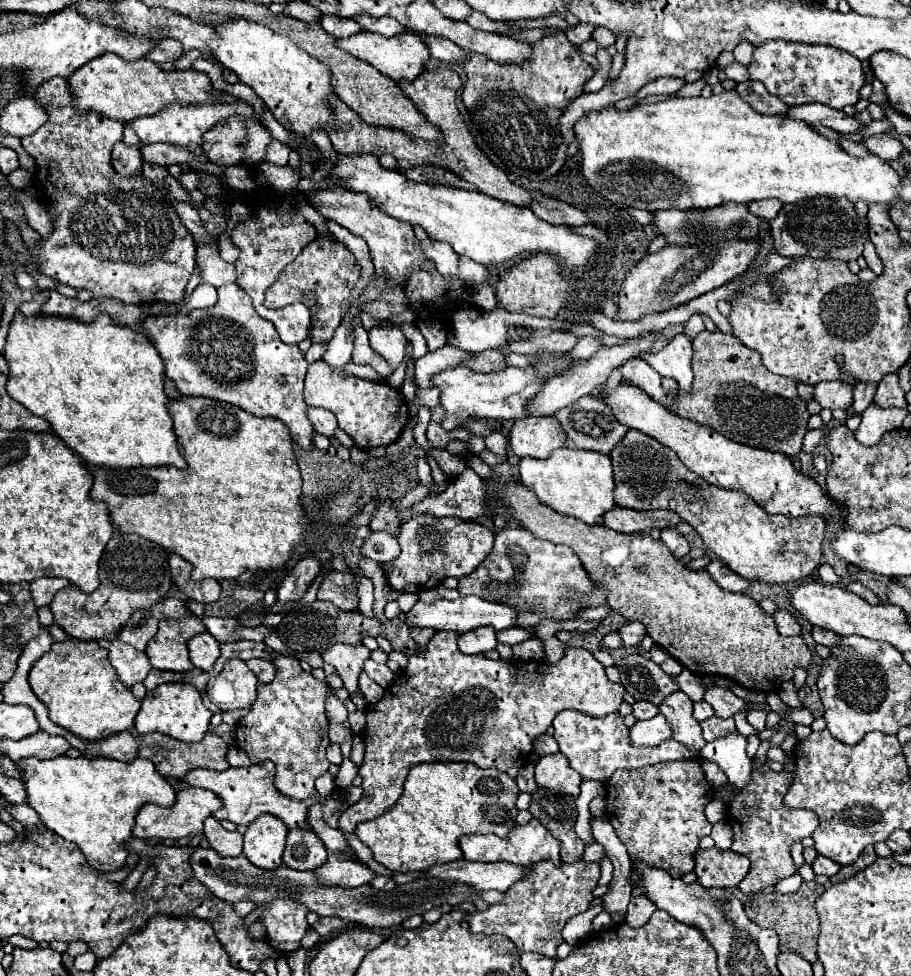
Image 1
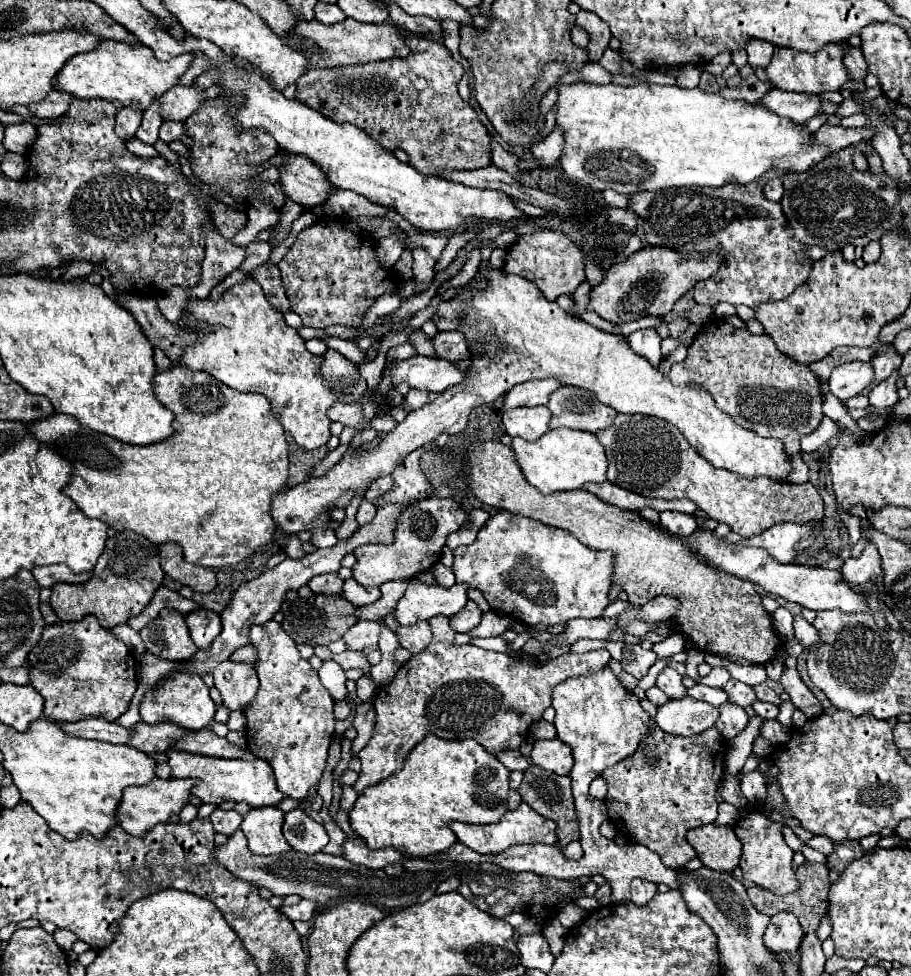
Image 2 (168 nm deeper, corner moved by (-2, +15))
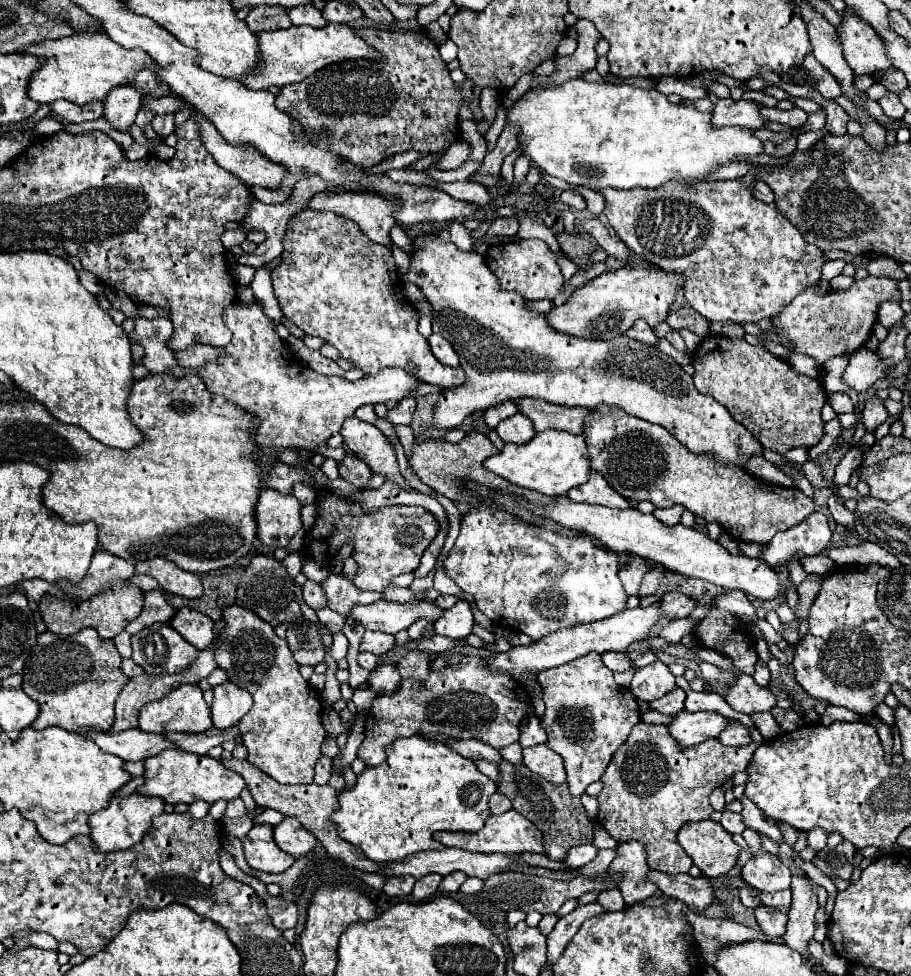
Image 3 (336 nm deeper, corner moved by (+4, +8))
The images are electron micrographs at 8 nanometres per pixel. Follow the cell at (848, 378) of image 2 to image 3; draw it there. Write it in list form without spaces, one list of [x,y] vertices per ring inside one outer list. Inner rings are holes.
[[[860,347],[850,355],[850,363],[844,371],[844,381],[856,391],[866,391],[878,379],[886,377],[888,369],[890,367],[878,353],[870,351],[866,347]]]

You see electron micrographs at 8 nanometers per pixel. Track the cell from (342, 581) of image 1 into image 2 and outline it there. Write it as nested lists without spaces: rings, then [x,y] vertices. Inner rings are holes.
[[[330,572],[326,576],[314,576],[314,580],[310,580],[310,590],[314,590],[316,594],[342,594],[342,584],[344,580],[338,576],[338,572]]]

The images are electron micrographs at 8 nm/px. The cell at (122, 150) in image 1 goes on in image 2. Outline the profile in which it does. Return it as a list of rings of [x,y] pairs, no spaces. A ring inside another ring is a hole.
[[[124,106],[118,112],[118,116],[116,116],[116,130],[114,130],[116,136],[120,140],[124,140],[124,142],[132,140],[134,134],[136,134],[136,130],[138,130],[138,126],[140,126],[140,120],[142,120],[142,112]]]

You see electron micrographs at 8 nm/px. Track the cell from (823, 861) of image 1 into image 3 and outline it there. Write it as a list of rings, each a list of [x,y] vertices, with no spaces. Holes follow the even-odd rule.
[[[814,827],[814,829],[810,829],[810,833],[808,833],[808,845],[810,845],[814,851],[820,851],[820,849],[826,847],[826,837],[828,837],[828,833],[826,833],[824,829]]]

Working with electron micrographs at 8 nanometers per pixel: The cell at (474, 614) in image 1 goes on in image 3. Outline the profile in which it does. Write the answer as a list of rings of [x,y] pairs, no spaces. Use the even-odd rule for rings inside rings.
[[[376,601],[372,605],[356,605],[350,611],[350,617],[360,621],[370,631],[384,631],[396,635],[402,629],[408,629],[416,619],[426,617],[436,621],[442,609],[432,601],[414,601],[408,605],[392,601]]]

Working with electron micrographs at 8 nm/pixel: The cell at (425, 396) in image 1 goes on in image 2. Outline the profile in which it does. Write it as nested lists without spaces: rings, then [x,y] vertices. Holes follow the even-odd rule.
[[[412,388],[412,390],[408,392],[408,396],[406,396],[406,402],[408,402],[408,406],[410,406],[412,410],[422,408],[422,406],[428,402],[428,390],[416,390],[416,388]]]

